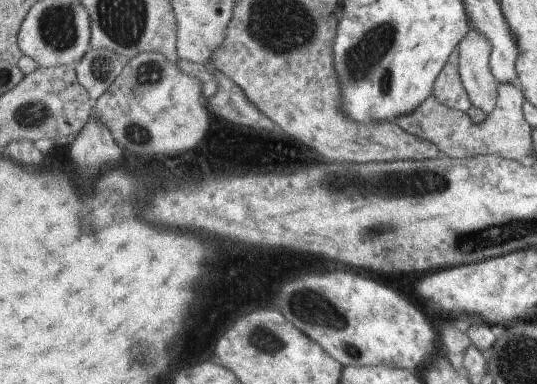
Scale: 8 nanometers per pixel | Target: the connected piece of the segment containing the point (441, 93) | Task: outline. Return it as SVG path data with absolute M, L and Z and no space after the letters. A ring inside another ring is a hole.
M457 48L446 63L445 68L442 69L440 76L438 76L432 96L450 109L468 113L473 107L473 102L466 90L465 83L461 79L459 60L460 52Z

